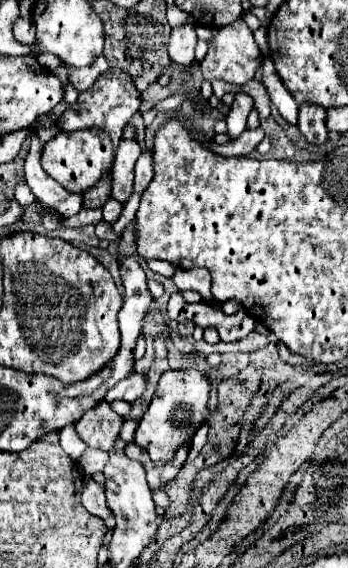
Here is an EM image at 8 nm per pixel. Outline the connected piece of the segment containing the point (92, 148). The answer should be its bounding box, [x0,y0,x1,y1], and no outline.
[41,131,113,193]

